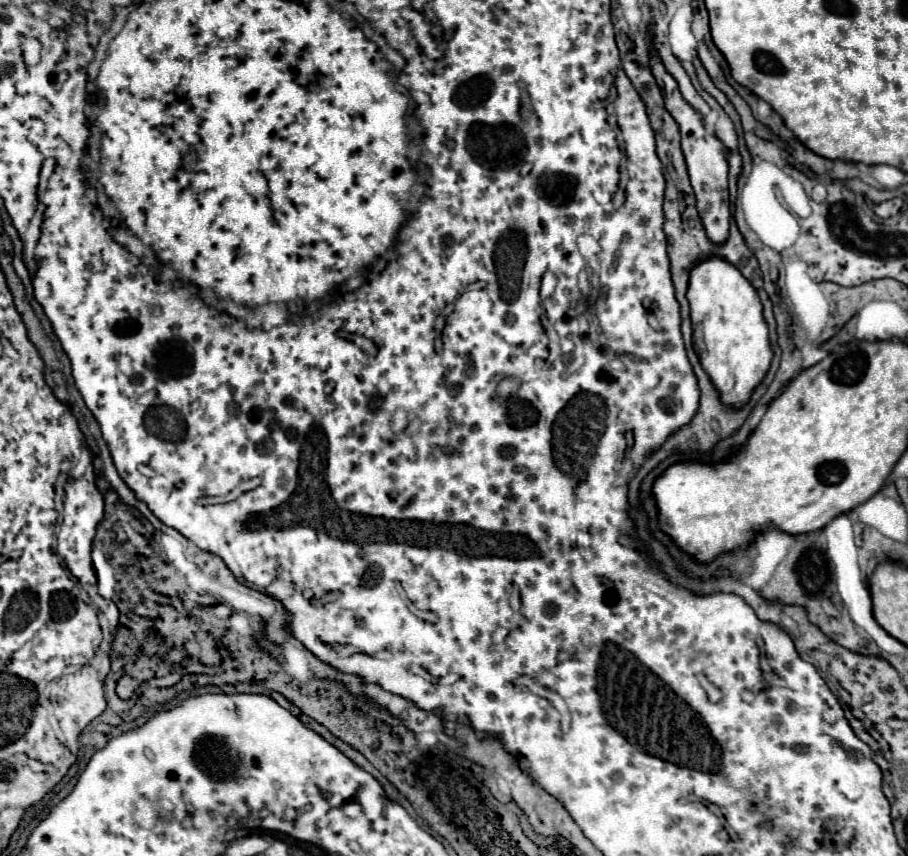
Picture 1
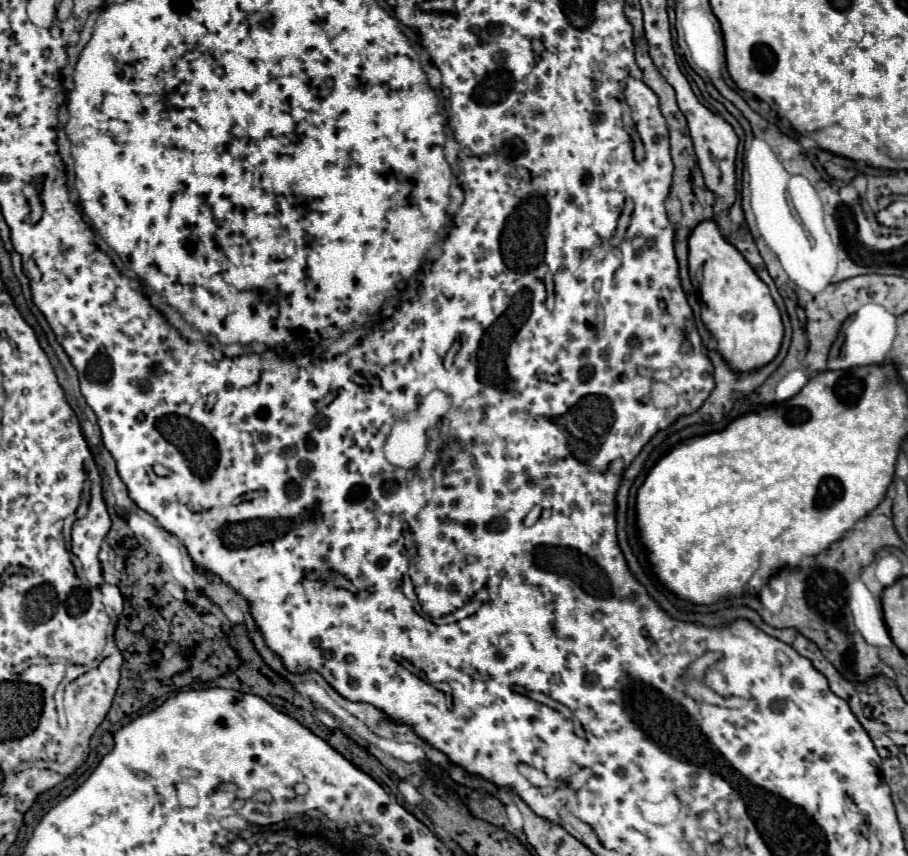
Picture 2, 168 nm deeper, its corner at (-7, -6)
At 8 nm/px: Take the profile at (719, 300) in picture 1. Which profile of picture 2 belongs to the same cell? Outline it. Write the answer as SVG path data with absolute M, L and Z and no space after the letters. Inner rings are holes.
M706 219L692 229L688 247L692 285L696 291L700 291L702 303L706 307L702 309L702 321L718 341L718 351L722 357L734 371L752 371L770 363L780 349L784 329L780 311L770 297L766 283L756 275L750 263L746 263L742 253L726 241L712 219Z

